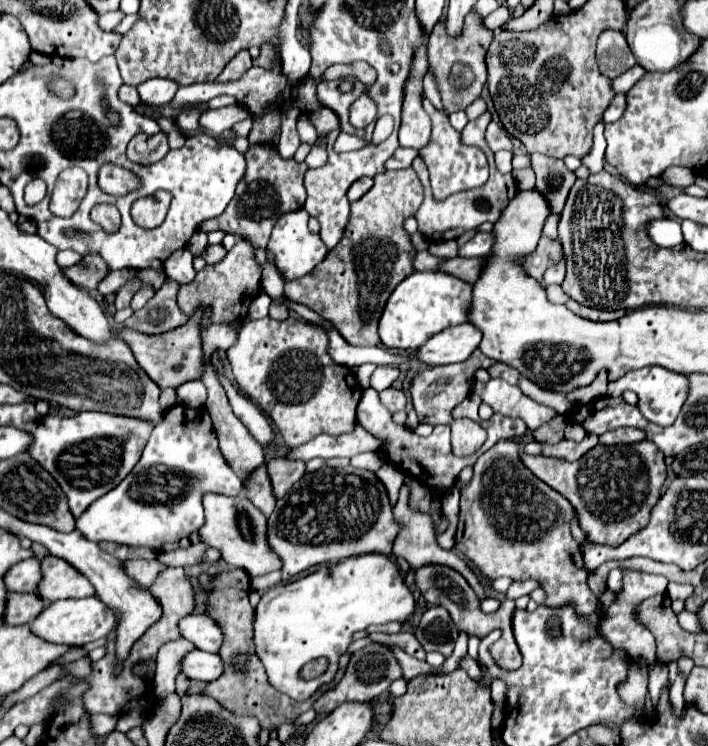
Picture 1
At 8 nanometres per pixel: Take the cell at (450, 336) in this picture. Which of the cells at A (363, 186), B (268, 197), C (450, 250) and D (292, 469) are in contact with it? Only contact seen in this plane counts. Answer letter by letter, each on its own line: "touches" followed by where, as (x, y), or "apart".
A: apart
B: apart
C: apart
D: apart

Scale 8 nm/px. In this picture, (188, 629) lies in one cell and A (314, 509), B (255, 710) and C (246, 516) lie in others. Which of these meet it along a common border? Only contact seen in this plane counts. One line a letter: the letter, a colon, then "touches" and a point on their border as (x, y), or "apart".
A: apart
B: touches (218, 628)
C: apart

